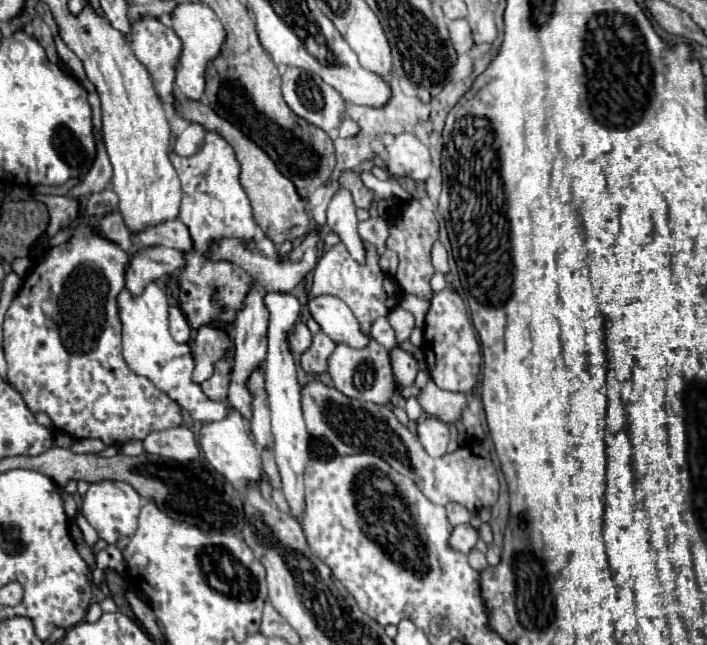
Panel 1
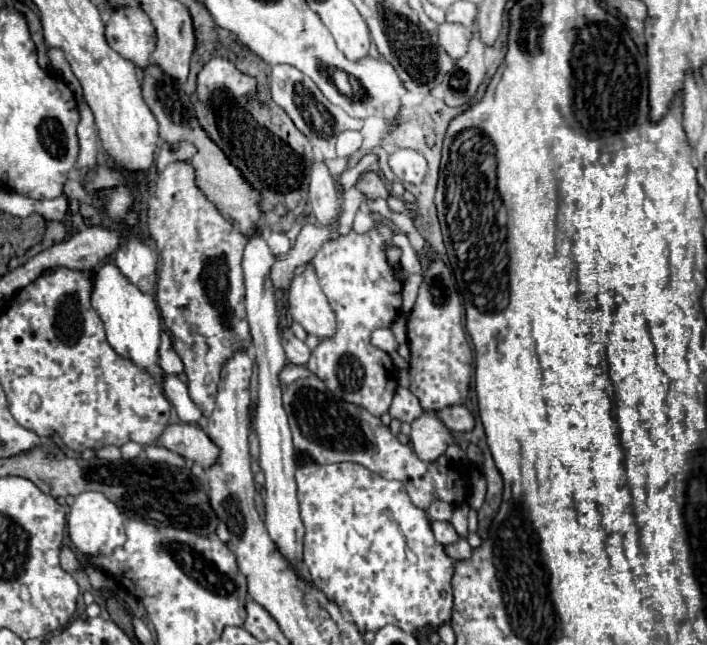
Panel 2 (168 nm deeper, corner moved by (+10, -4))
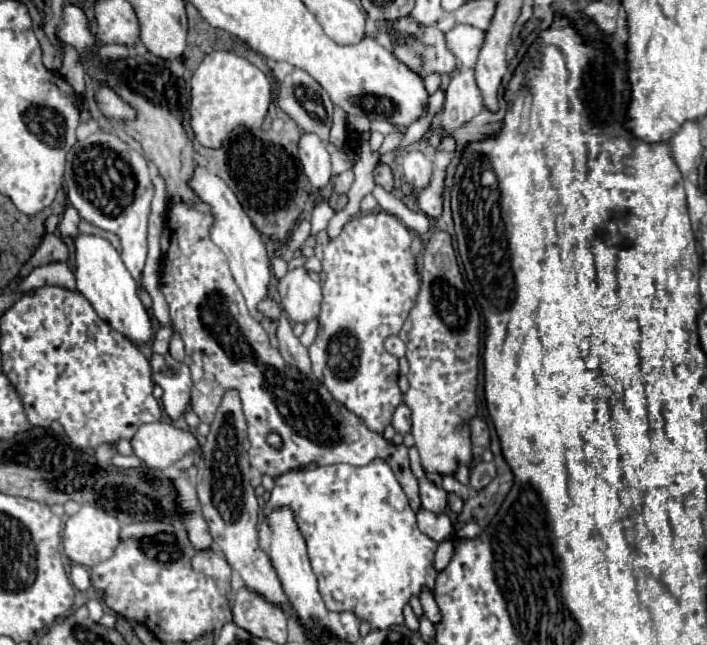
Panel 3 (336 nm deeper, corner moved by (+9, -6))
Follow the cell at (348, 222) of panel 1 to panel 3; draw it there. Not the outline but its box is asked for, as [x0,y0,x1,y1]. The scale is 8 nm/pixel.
[299,133,331,191]

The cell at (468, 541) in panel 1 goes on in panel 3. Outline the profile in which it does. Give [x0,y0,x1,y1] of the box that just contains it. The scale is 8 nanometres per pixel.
[417,509,453,543]

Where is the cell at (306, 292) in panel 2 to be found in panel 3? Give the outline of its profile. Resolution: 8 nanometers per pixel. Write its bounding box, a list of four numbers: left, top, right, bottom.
[279,267,323,323]

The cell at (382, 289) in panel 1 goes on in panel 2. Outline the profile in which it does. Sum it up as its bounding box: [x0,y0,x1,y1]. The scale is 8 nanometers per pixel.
[308,221,404,417]

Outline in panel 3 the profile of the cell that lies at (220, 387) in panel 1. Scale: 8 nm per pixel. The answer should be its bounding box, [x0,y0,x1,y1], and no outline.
[153,201,421,511]

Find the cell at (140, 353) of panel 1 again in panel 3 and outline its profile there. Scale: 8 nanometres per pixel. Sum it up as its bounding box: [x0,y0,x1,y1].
[75,235,153,345]

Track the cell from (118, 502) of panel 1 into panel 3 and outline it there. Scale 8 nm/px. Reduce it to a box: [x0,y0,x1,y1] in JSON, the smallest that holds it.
[63,503,129,569]

